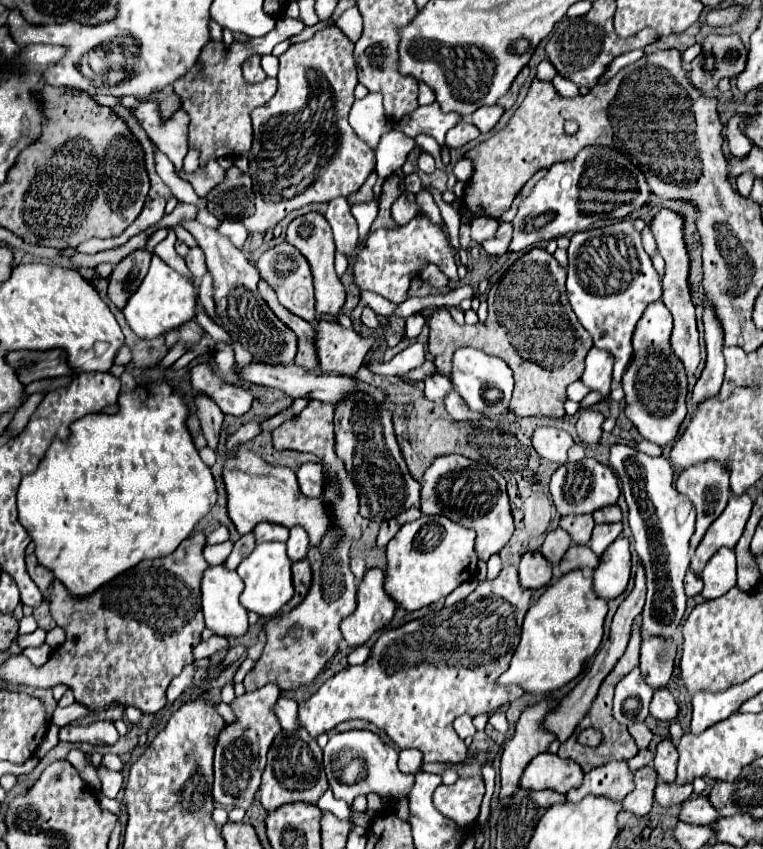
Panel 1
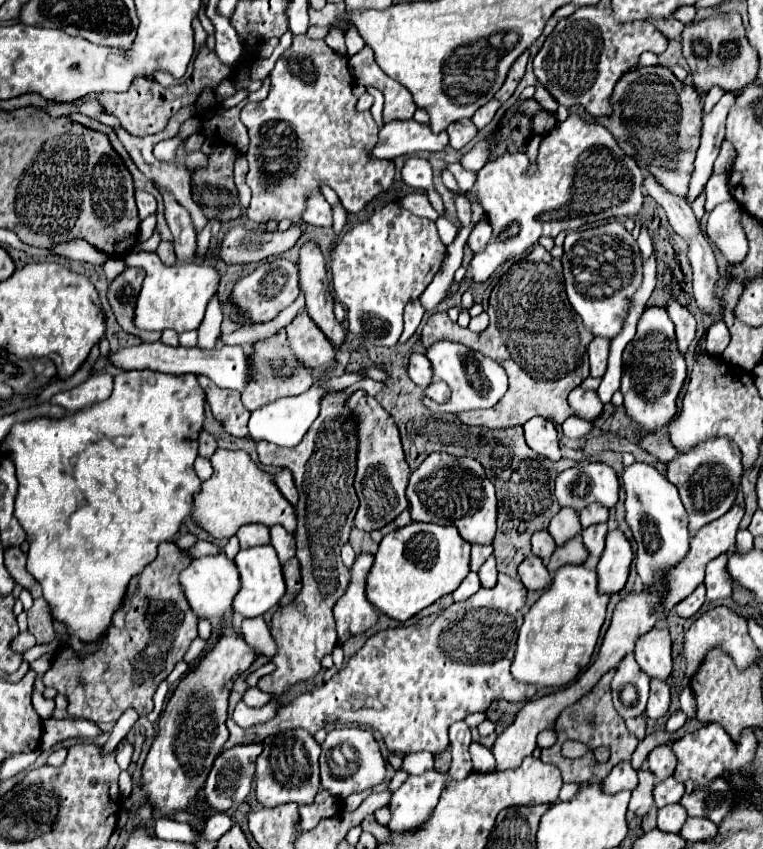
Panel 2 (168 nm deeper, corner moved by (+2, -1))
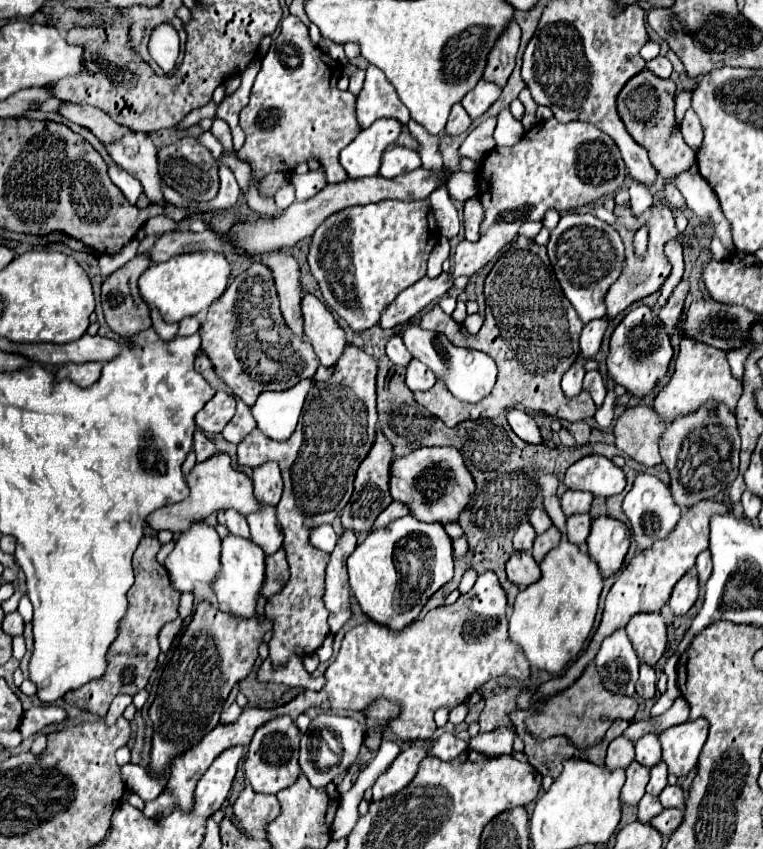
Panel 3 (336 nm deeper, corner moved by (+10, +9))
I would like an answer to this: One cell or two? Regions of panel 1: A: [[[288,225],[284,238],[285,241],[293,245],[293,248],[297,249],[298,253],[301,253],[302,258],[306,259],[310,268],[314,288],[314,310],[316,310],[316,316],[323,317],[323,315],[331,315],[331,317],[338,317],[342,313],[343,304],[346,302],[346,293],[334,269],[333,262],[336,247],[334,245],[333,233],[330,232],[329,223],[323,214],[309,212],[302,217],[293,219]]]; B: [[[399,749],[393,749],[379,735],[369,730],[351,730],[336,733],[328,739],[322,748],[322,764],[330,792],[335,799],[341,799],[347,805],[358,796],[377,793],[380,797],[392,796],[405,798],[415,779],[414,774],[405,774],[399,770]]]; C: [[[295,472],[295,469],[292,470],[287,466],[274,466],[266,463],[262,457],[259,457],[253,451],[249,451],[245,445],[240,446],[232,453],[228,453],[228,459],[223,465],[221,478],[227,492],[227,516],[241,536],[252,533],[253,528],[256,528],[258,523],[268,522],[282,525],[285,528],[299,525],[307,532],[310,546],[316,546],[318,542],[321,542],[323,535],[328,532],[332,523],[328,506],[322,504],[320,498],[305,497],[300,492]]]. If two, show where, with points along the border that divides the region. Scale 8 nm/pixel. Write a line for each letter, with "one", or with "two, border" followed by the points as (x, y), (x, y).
A: one
B: one
C: one

